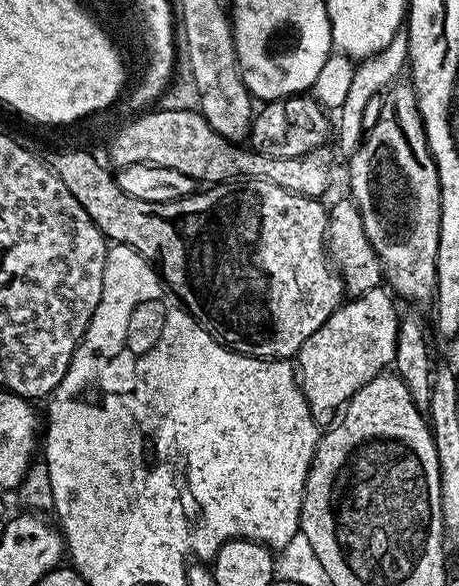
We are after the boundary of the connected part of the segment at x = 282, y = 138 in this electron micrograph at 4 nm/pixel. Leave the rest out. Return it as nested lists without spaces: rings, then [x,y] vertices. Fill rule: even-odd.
[[[295,95],[293,97],[285,98],[281,101],[268,101],[265,102],[253,114],[252,126],[252,145],[259,153],[265,153],[268,157],[304,157],[307,153],[312,153],[323,148],[322,145],[326,140],[331,140],[332,137],[332,121],[328,116],[327,110],[322,107],[310,95]]]

